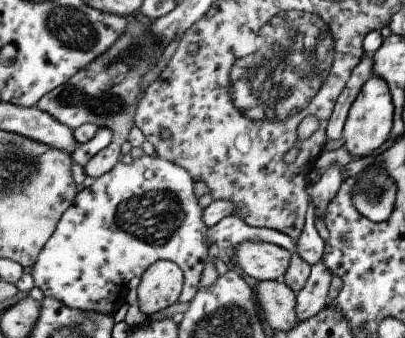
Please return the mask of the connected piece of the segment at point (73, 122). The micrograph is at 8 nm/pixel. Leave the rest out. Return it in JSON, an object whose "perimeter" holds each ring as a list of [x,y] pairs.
{"perimeter":[[[128,19],[126,31],[114,41],[112,47],[108,47],[82,71],[72,75],[67,83],[40,97],[35,108],[50,113],[56,121],[72,131],[92,123],[98,128],[108,127],[113,134],[125,139],[133,147],[141,147],[145,138],[134,122],[138,111],[138,97],[144,95],[140,83],[145,74],[161,59],[166,49],[160,39],[162,37],[150,31],[150,25],[146,26],[136,19]]]}

